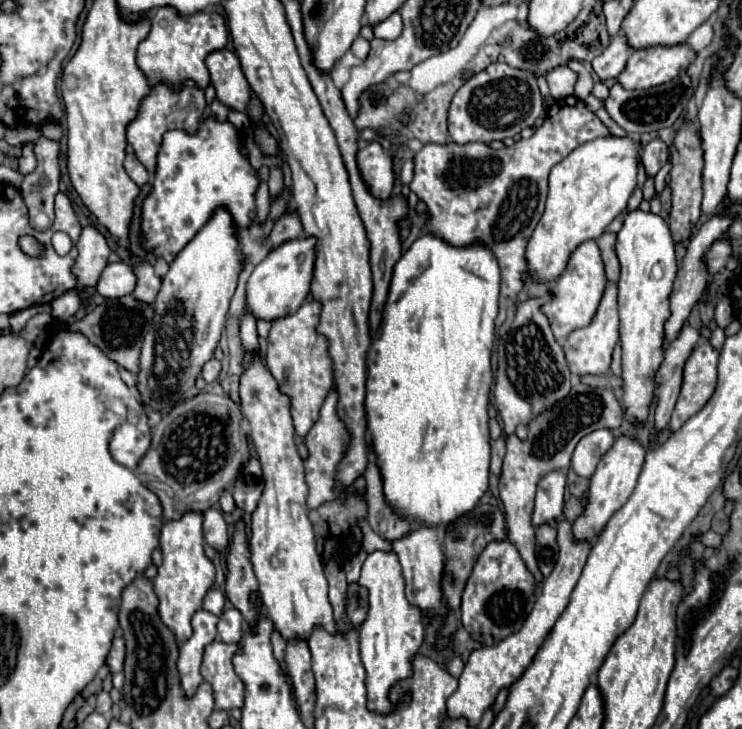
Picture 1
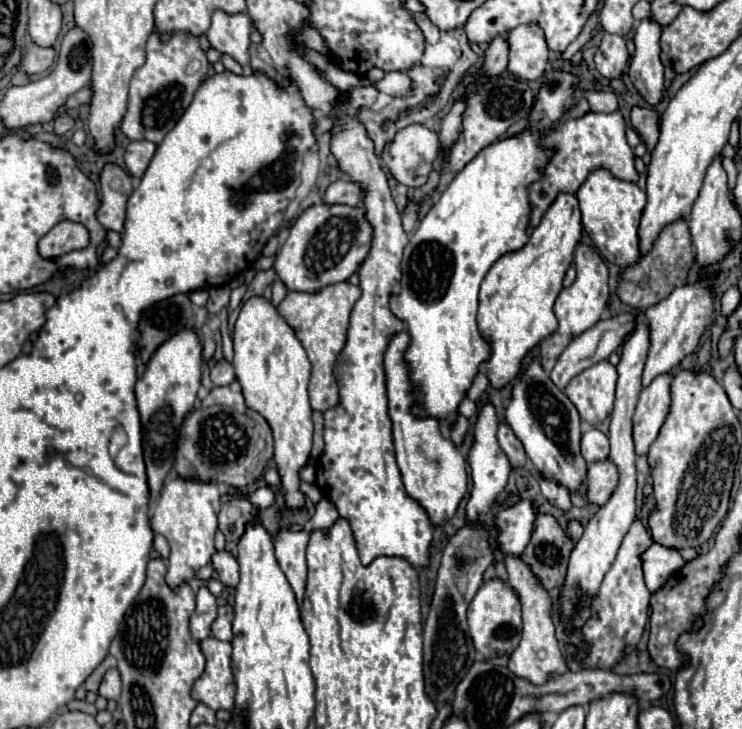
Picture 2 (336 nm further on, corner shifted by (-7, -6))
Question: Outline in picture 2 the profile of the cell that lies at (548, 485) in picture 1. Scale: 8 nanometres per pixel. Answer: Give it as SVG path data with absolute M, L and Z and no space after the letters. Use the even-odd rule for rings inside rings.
M519 500L495 516L499 528L497 542L505 554L523 554L527 542L531 540L531 530L537 514L539 512L533 500Z

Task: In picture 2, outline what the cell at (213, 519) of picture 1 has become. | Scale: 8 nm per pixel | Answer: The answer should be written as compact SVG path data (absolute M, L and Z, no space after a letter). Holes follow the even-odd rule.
M227 550L215 552L213 558L211 558L211 564L213 564L219 580L225 586L235 588L239 584L239 564L237 564L237 558L231 552L227 552Z

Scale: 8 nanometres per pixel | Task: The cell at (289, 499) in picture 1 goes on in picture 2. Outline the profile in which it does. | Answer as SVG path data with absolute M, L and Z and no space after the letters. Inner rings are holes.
M251 298L243 304L241 314L237 318L233 330L235 358L233 368L237 380L243 388L243 396L249 408L255 408L271 426L275 438L275 454L273 460L277 464L277 472L281 478L279 492L283 496L283 512L303 510L305 494L301 492L299 472L309 460L311 444L313 444L313 422L311 422L311 406L309 406L309 372L311 364L295 338L293 328L277 314L275 306L265 298Z

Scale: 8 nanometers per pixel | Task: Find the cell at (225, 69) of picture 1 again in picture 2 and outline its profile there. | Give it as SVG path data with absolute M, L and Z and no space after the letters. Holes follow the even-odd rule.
M217 10L211 18L211 28L207 32L207 38L211 42L211 48L219 50L221 54L229 54L241 66L245 66L249 64L251 32L253 32L253 22L247 14L229 16Z

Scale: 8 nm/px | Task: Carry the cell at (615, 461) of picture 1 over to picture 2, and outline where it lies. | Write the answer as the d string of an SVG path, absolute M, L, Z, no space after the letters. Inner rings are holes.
M661 374L657 376L647 388L643 388L635 414L633 414L633 442L635 454L645 456L649 446L655 442L665 416L669 412L669 384L671 376Z

